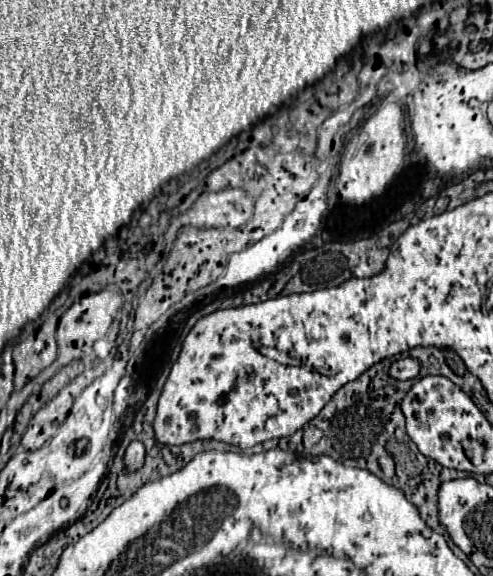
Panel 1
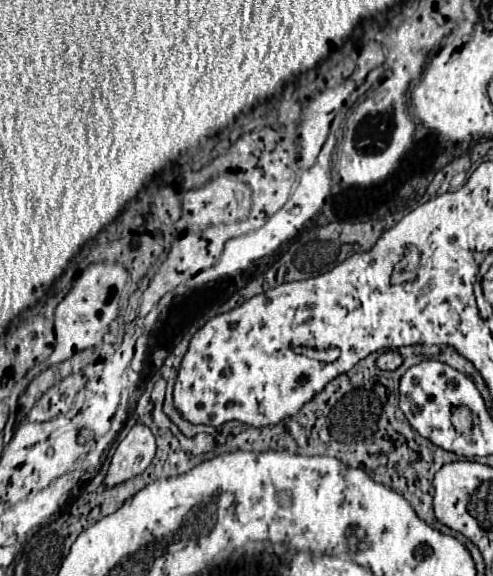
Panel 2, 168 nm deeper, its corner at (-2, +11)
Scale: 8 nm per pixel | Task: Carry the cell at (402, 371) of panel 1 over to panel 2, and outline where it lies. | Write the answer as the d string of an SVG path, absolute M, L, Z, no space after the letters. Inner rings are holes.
M385 351L385 353L381 353L381 355L377 357L377 361L375 361L375 365L377 365L379 369L385 369L385 371L393 371L393 369L397 369L401 363L403 363L403 357L401 357L397 351Z

